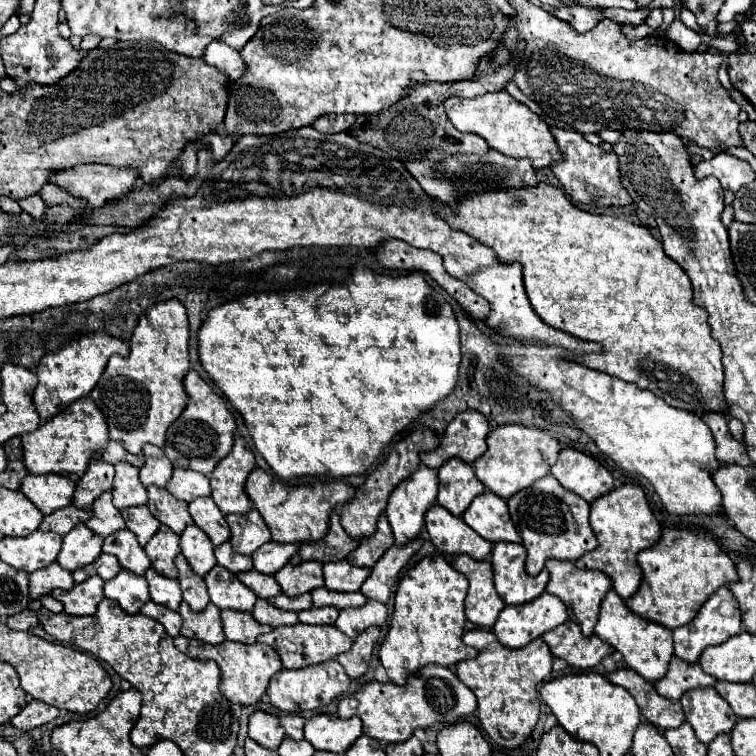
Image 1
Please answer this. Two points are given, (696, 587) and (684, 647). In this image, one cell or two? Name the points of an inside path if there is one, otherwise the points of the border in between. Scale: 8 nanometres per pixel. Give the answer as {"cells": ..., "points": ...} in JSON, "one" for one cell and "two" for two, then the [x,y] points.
{"cells":"two","points":[[672,630],[693,622],[705,601],[719,587],[728,586]]}

